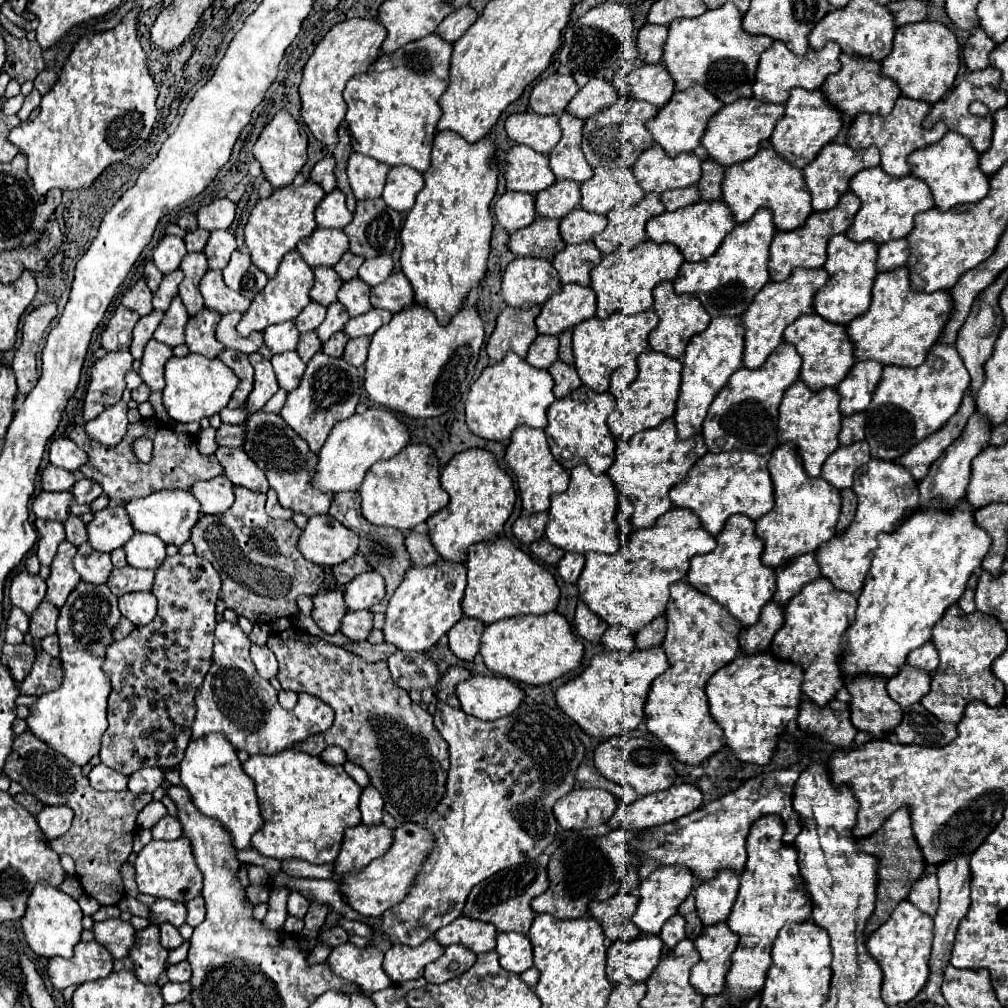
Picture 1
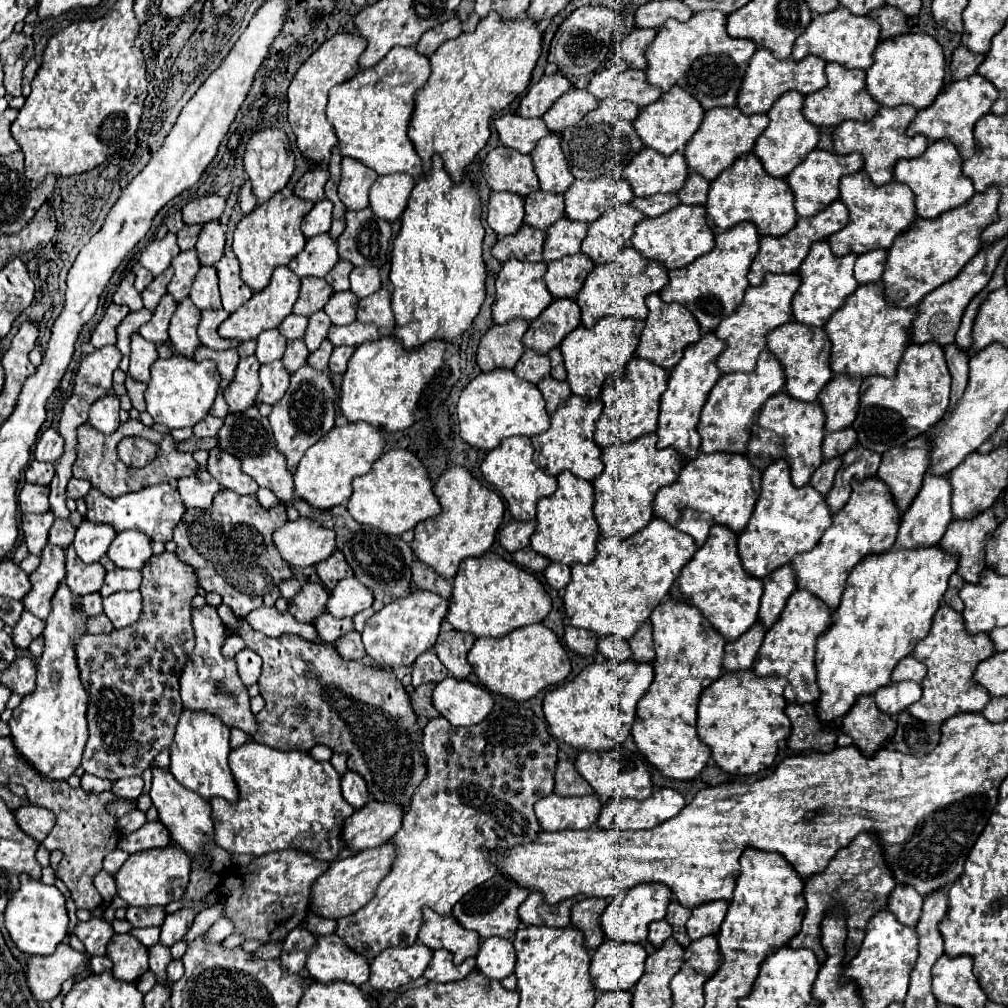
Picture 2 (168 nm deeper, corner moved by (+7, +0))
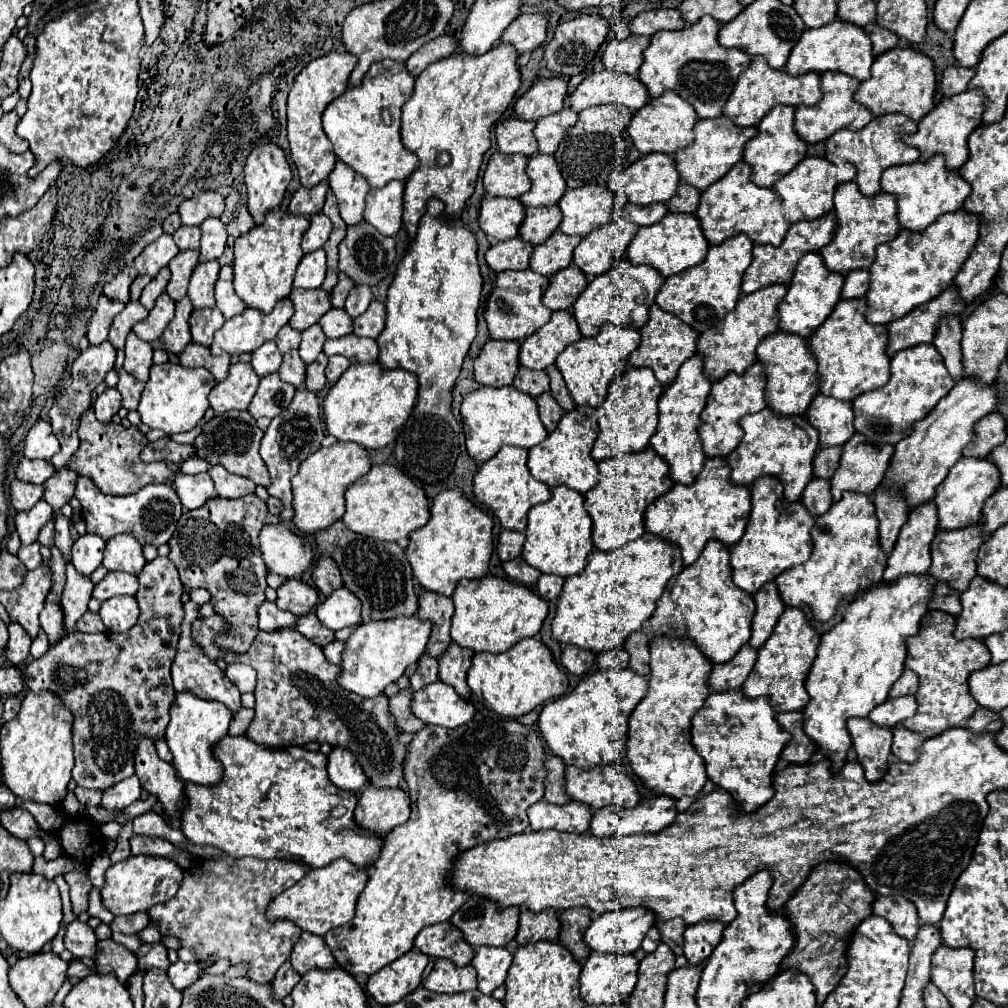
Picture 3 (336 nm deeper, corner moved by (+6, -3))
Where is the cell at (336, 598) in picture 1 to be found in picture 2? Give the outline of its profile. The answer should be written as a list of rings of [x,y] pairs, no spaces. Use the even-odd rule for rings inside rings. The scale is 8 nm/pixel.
[[[305,583],[301,591],[289,599],[289,613],[303,621],[303,623],[313,623],[313,619],[321,613],[325,613],[325,603],[329,599],[329,593],[319,585],[319,583]]]

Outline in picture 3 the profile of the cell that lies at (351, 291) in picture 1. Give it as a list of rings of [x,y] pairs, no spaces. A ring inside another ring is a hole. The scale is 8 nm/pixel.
[[[330,308],[318,322],[328,338],[340,338],[352,332],[352,316],[344,308]]]

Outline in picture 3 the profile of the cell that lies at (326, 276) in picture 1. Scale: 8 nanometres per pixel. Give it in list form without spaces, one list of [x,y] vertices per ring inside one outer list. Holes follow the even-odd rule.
[[[294,288],[290,294],[292,302],[294,302],[294,316],[290,318],[290,326],[294,326],[296,330],[306,330],[308,326],[316,324],[322,314],[326,314],[332,304],[330,304],[330,294],[322,288],[316,290],[302,290],[302,288]]]

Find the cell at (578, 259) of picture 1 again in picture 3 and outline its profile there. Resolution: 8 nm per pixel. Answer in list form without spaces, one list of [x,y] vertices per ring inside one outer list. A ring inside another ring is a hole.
[[[570,264],[568,268],[558,270],[550,278],[550,286],[544,292],[542,302],[550,310],[570,310],[586,284],[588,284],[588,280],[586,280],[584,272],[578,270],[578,266]]]

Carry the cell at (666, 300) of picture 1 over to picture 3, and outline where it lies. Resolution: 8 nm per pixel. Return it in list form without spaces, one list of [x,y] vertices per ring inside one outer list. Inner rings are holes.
[[[656,304],[650,306],[650,320],[648,320],[648,324],[642,326],[640,334],[642,334],[642,342],[630,354],[630,364],[632,366],[648,366],[648,368],[652,368],[656,378],[662,384],[670,384],[676,378],[676,372],[678,372],[680,364],[696,354],[698,332],[692,330],[690,326],[686,326],[674,314],[670,314],[670,312],[662,310],[660,306],[656,306]]]

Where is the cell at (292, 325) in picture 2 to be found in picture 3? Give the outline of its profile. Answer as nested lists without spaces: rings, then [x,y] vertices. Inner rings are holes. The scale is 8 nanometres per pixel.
[[[290,324],[282,326],[278,336],[276,336],[276,344],[278,344],[278,350],[284,354],[284,352],[290,352],[294,348],[298,348],[302,342],[302,332],[294,330]]]

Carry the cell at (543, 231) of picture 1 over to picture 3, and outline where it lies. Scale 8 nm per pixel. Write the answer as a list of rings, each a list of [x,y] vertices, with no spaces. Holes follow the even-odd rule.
[[[516,236],[516,238],[496,242],[494,246],[490,246],[490,250],[486,252],[486,262],[494,272],[526,270],[532,250],[534,246],[530,242]]]

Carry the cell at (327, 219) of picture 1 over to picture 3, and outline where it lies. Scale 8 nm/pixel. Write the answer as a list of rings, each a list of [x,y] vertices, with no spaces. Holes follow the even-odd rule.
[[[324,212],[310,216],[310,228],[302,236],[302,250],[308,254],[322,248],[322,244],[330,236],[330,230],[332,230],[332,222],[330,218],[326,218]]]

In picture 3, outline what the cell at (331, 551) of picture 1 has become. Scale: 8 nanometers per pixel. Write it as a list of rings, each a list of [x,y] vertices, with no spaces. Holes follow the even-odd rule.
[[[264,526],[260,532],[260,550],[270,572],[284,578],[296,578],[314,562],[312,544],[288,526]]]

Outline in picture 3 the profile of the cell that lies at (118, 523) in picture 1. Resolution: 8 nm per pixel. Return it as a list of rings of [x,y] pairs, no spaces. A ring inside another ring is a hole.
[[[84,534],[72,546],[72,564],[78,572],[90,576],[102,564],[102,552],[106,542],[98,534]]]

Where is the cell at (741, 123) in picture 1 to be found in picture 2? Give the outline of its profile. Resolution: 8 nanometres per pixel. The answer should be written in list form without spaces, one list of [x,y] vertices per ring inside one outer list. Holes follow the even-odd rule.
[[[717,107],[709,109],[705,113],[705,119],[701,127],[695,131],[691,141],[685,145],[685,161],[687,167],[699,175],[703,175],[707,181],[713,181],[721,171],[733,165],[733,161],[753,149],[755,139],[765,131],[769,125],[767,115],[743,115],[737,107]]]

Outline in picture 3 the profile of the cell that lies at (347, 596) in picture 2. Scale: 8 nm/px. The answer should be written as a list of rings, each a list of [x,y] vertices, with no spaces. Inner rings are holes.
[[[344,586],[334,590],[334,594],[316,606],[316,616],[326,628],[340,630],[360,622],[362,602]]]

